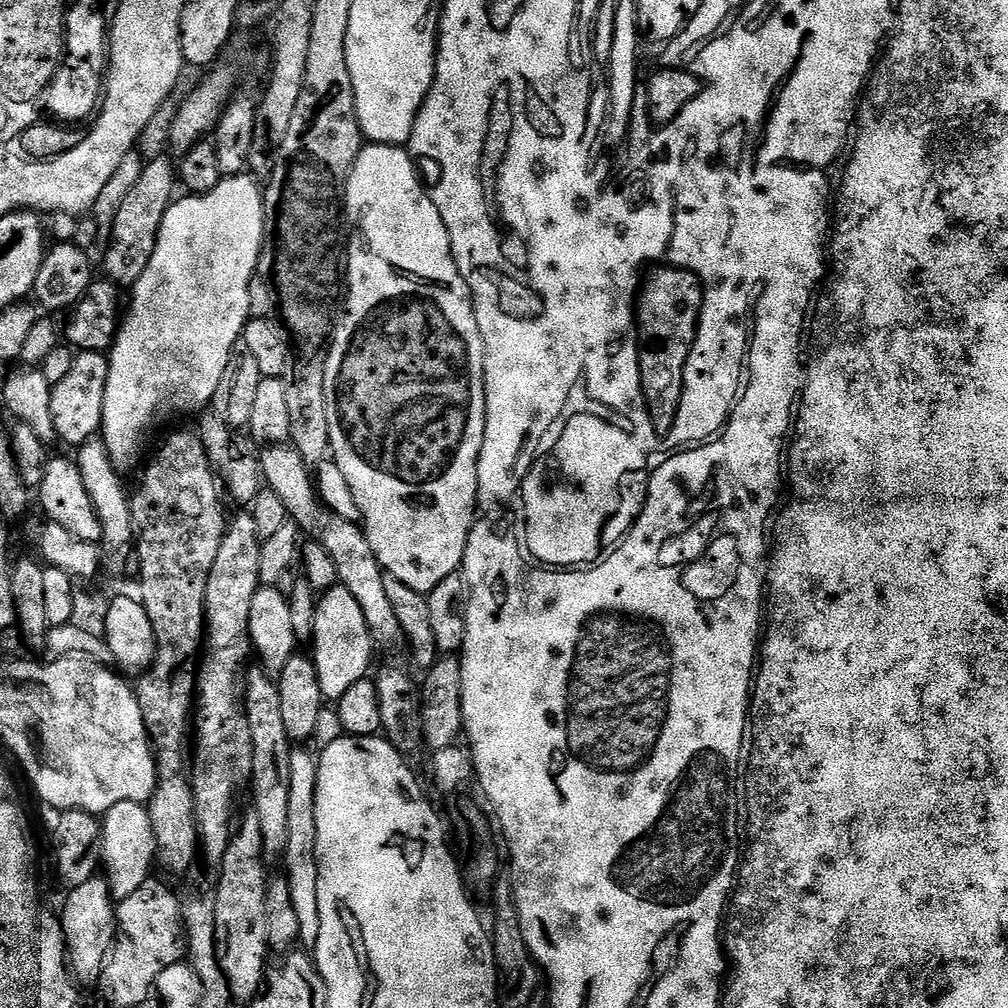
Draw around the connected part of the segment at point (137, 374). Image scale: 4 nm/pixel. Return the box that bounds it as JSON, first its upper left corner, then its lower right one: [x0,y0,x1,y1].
[102,175,264,474]

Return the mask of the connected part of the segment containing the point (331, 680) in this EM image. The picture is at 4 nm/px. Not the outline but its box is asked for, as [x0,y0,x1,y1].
[311,586,374,702]

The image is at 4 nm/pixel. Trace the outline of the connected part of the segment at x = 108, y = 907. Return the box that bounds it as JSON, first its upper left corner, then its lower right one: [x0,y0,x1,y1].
[62,874,116,985]

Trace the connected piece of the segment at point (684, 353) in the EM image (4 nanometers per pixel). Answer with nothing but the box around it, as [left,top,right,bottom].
[634,267,704,436]

